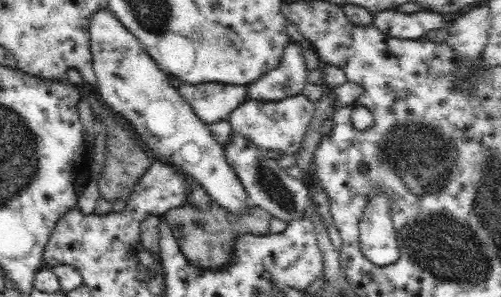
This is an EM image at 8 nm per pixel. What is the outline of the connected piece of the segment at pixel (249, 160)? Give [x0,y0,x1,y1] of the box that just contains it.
[224,132,310,224]

